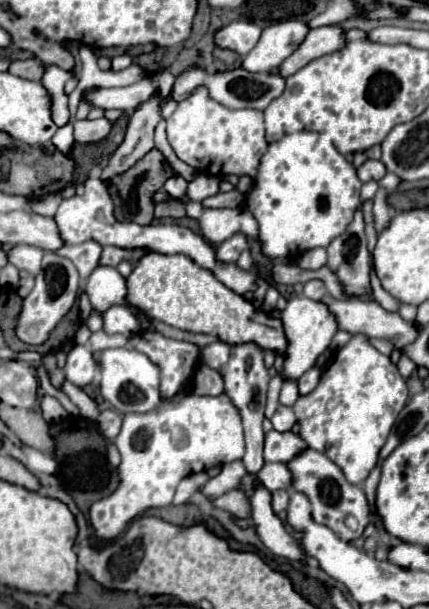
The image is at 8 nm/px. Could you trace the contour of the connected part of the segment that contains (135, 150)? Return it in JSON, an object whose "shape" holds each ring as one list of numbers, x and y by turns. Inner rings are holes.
{"shape":[[153,98,151,102,147,102,135,110,135,114,129,120,125,140,119,144,119,148,111,156,109,164,103,168,101,180,111,180,113,176,123,174,137,160,141,160,145,154,149,154,155,148,153,132,155,132,155,126,159,120,161,120,161,110,159,110,157,98]]}

